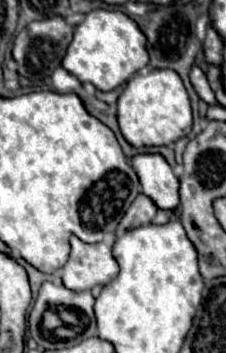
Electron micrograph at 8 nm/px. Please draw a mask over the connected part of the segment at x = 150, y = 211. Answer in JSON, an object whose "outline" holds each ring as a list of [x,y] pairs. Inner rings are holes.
{"outline":[[[139,193],[135,197],[135,201],[131,203],[131,207],[127,209],[127,213],[123,215],[119,227],[117,227],[117,235],[121,235],[121,231],[127,231],[129,227],[139,227],[141,223],[151,223],[155,217],[157,205],[143,193]]]}

